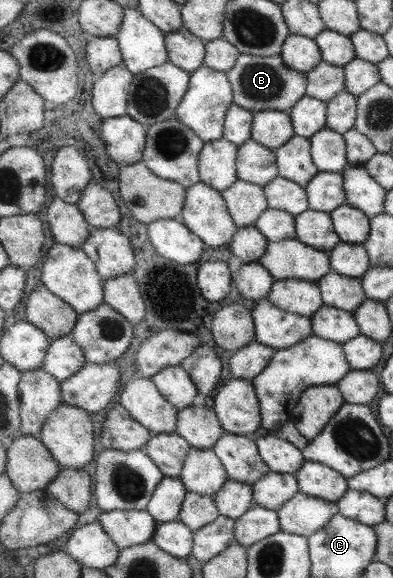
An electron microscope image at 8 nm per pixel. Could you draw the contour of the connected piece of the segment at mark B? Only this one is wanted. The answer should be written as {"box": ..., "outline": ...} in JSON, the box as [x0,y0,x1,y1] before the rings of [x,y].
{"box":[227,54,308,112],"outline":[[[241,54],[234,69],[227,73],[234,88],[234,102],[253,112],[277,110],[289,112],[306,96],[308,91],[307,74],[292,70],[281,55],[265,57]]]}

